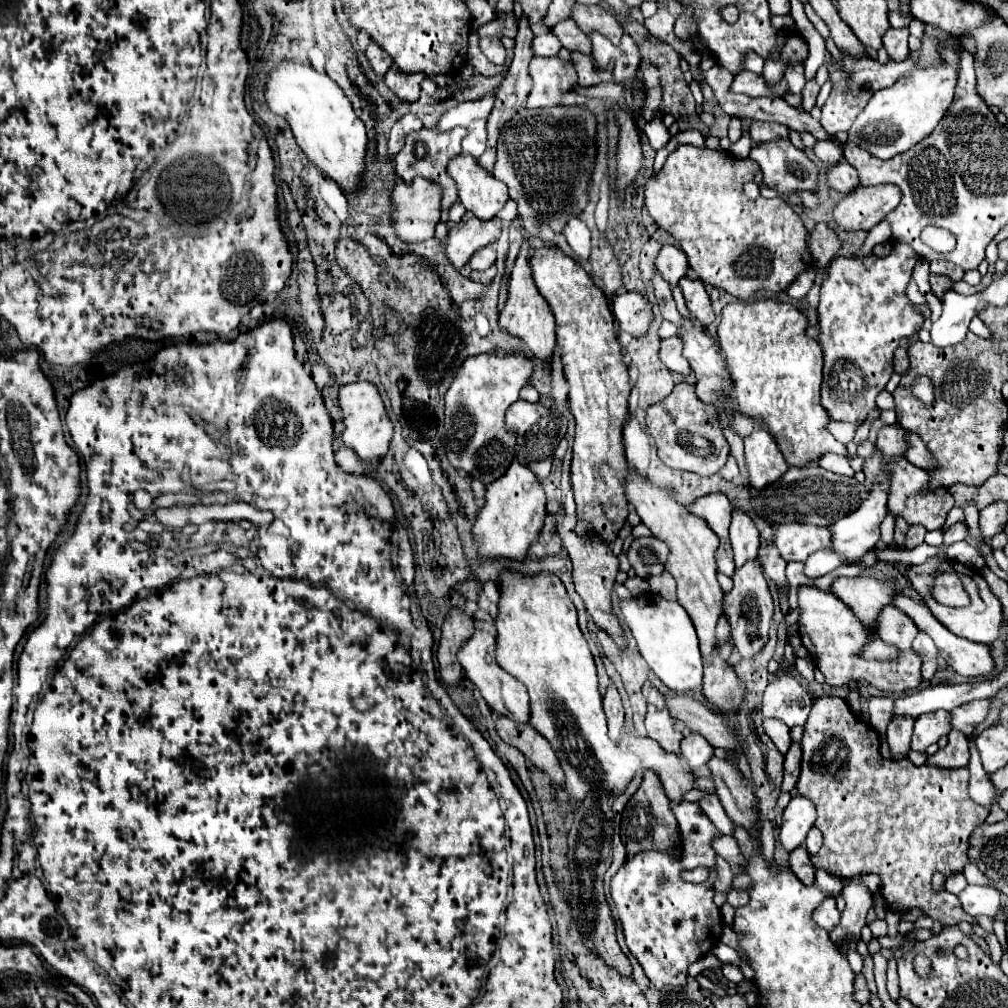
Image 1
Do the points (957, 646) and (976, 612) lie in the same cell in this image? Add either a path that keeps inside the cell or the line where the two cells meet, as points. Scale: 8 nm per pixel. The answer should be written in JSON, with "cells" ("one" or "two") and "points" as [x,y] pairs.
{"cells":"two","points":[[915,595],[920,596],[922,602],[931,610],[931,613],[951,633],[963,637],[963,639],[990,646]]}

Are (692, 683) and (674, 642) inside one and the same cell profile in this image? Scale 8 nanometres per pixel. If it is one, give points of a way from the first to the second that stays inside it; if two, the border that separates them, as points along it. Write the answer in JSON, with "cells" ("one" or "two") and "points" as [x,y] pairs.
{"cells":"one","points":[[679,664]]}

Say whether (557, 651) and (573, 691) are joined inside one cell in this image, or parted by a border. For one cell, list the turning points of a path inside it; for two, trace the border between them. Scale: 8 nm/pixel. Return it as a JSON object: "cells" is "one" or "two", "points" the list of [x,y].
{"cells":"one","points":[[563,674]]}

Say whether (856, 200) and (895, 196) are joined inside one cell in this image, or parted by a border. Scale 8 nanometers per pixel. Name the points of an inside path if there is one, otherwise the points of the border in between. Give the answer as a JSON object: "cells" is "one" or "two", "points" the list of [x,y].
{"cells":"one","points":[[877,195]]}

